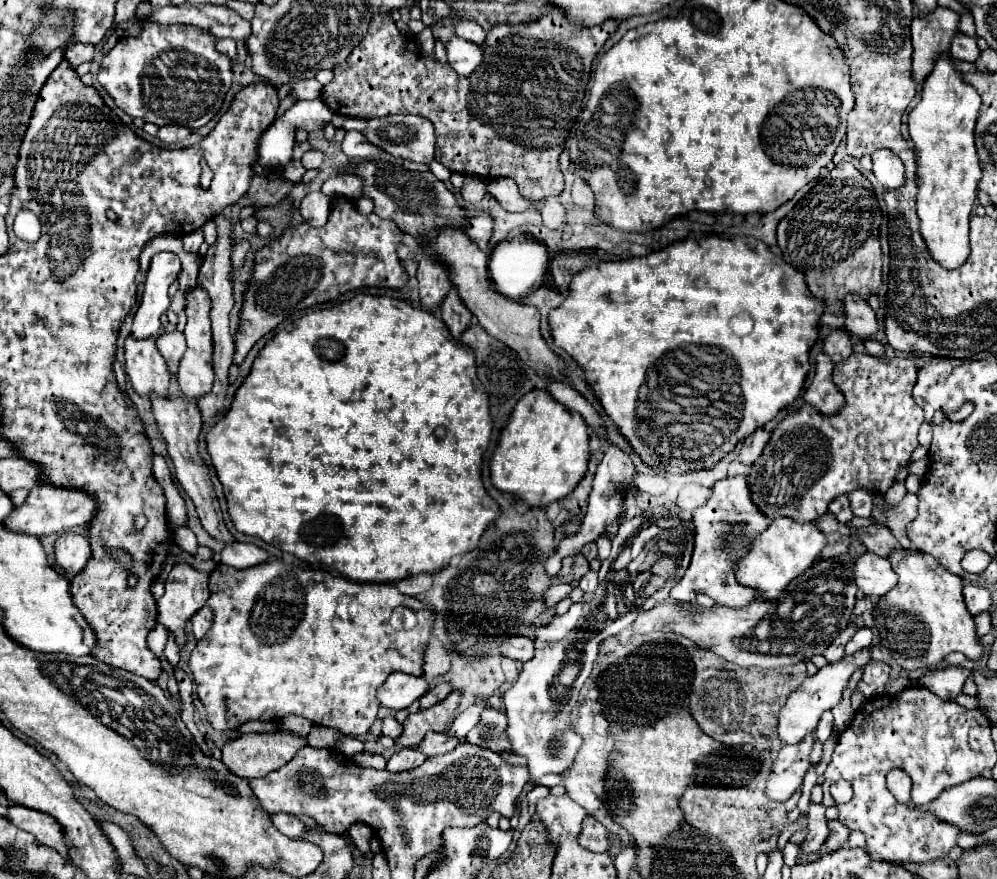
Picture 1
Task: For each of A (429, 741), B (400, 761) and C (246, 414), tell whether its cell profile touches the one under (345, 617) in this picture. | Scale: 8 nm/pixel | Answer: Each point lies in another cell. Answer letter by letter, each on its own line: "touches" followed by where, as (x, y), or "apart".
A: apart
B: apart
C: touches (354, 581)

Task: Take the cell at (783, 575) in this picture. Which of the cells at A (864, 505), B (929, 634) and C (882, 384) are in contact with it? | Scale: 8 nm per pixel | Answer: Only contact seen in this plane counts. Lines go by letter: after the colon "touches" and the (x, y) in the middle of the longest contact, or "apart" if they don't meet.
A: apart
B: apart
C: touches (792, 519)

